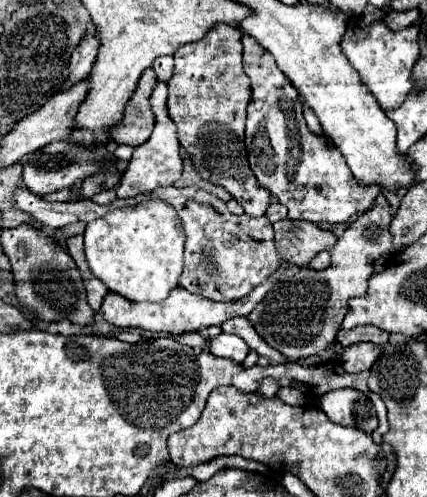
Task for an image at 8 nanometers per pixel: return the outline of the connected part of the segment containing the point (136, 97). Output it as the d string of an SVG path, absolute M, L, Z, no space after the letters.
M148 67L148 71L142 73L130 101L126 103L122 121L116 123L114 129L110 131L114 143L138 147L148 141L148 137L152 135L152 127L154 127L154 113L150 109L150 95L152 95L156 83L158 83L156 73L152 67Z

